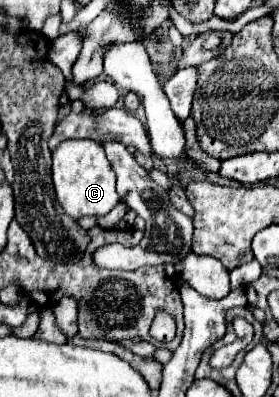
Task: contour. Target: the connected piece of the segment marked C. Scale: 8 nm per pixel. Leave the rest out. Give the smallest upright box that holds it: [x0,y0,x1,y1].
[52,140,120,220]

